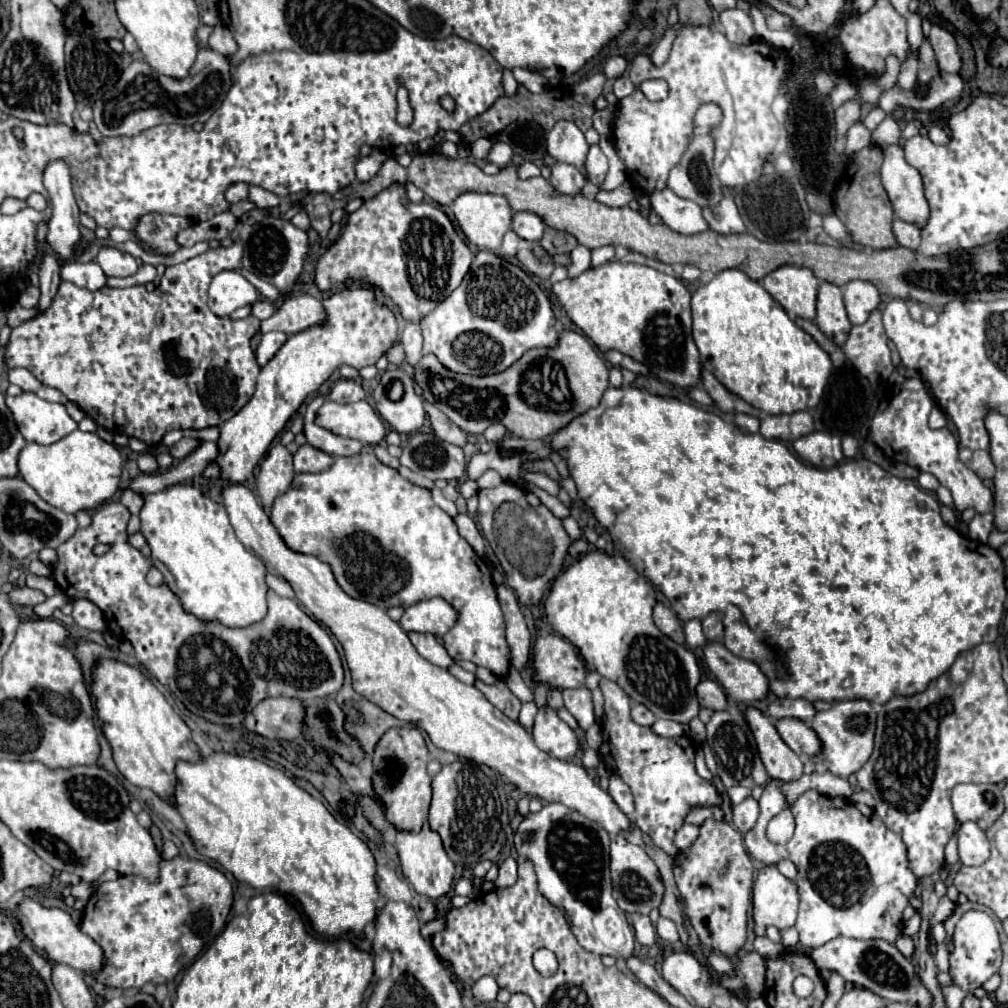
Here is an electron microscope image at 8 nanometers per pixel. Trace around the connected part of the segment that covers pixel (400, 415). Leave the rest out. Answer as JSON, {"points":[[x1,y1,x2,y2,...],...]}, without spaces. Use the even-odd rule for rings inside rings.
{"points":[[392,368,382,374,378,386,374,388,374,400,376,410,382,414,382,418,400,434,416,434,426,420,422,400,416,396,412,386,412,378,400,368],[394,380,400,380,404,384,404,396,398,402,392,402,388,398,388,390]]}

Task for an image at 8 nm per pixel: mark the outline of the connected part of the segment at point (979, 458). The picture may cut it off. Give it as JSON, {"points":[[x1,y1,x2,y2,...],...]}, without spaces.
{"points":[[976,450,968,462,968,468,974,470,982,480,988,480,994,476,996,466,992,462,992,456,986,450]]}

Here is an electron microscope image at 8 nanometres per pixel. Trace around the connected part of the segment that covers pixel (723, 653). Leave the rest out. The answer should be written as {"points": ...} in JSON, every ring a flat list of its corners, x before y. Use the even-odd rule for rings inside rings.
{"points":[[722,642,704,646,704,662,736,704,750,704,768,696,768,680,760,668,734,656]]}

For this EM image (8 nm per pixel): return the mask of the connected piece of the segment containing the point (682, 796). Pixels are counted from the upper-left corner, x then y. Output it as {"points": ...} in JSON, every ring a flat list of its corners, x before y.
{"points":[[608,678,600,680,600,690,604,694,604,722,602,722,602,728,608,734,608,750,610,750,612,760,614,760,612,770,630,786,630,790,634,794,634,804,636,804,634,822,644,834,648,834,652,838,652,842,658,848,662,848,670,856,676,856,678,850,672,844,672,838,674,838,674,832,682,826,684,816,688,814,688,810,694,808,694,806,720,804,720,796,710,782,706,782,704,778,698,776,694,762,695,749,692,753,686,753,686,750,678,744,678,740,658,736,650,726,640,726,640,724,632,722,630,698,616,682,612,682]]}

